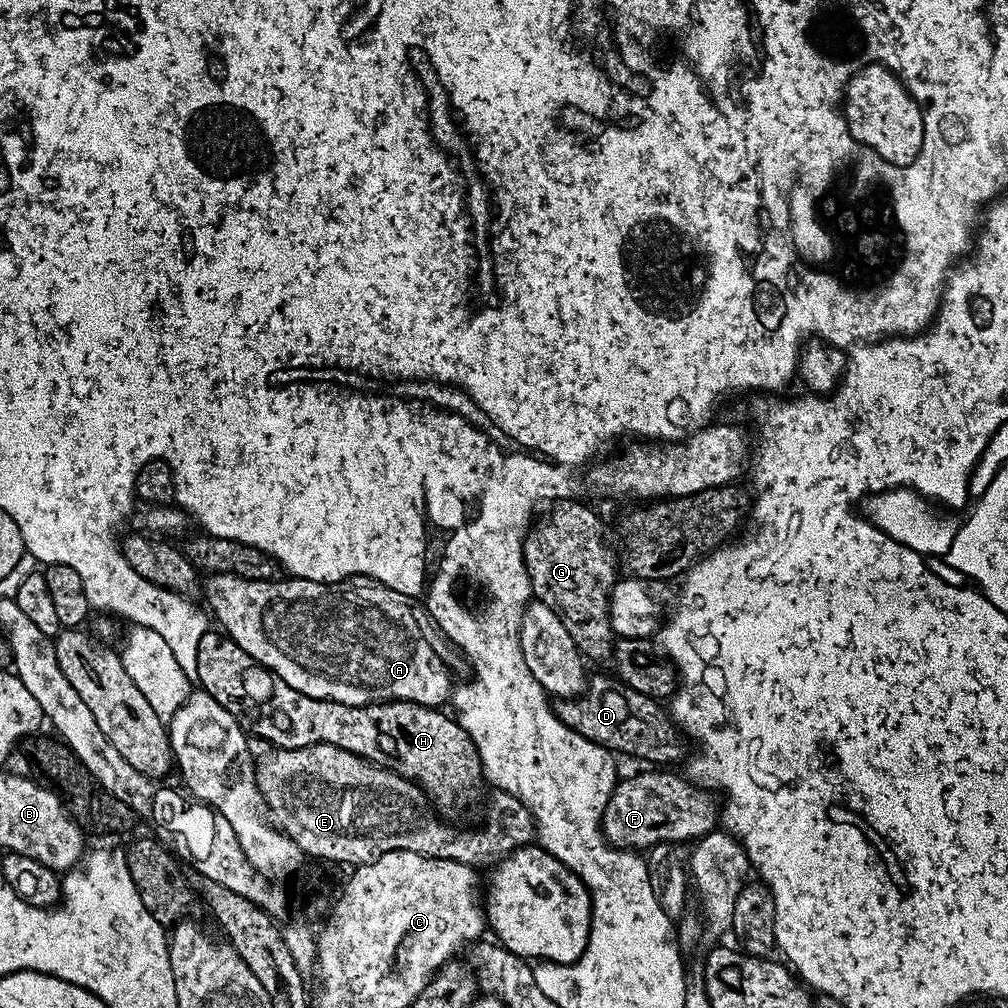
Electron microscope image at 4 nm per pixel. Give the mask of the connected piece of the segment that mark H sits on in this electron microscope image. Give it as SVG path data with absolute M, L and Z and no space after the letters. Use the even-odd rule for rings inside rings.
M210 630L202 634L202 642L198 642L198 674L195 679L199 687L214 698L221 706L234 706L234 696L248 692L252 696L252 722L240 722L240 727L253 737L261 736L269 740L276 748L305 748L311 744L329 744L342 750L350 750L364 760L370 760L381 766L394 766L394 771L405 780L415 782L422 789L423 795L430 801L437 813L452 812L456 808L456 816L460 820L468 820L472 816L471 808L481 807L485 799L486 780L484 767L480 765L480 755L466 730L462 730L460 721L448 716L444 710L427 708L405 700L385 700L379 704L363 704L362 706L346 706L333 700L315 700L290 686L278 683L268 669L263 668L242 646L234 643L228 635L220 630ZM252 664L252 686L244 686L246 670Z

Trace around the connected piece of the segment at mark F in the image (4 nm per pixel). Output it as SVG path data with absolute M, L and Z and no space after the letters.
M648 770L641 776L628 776L619 781L616 789L612 791L612 797L604 811L604 817L600 820L600 829L604 832L604 838L613 848L625 850L647 850L655 844L667 844L669 842L681 842L690 840L696 842L701 837L713 831L718 824L718 800L709 789L697 788L691 780L680 776L676 770Z

